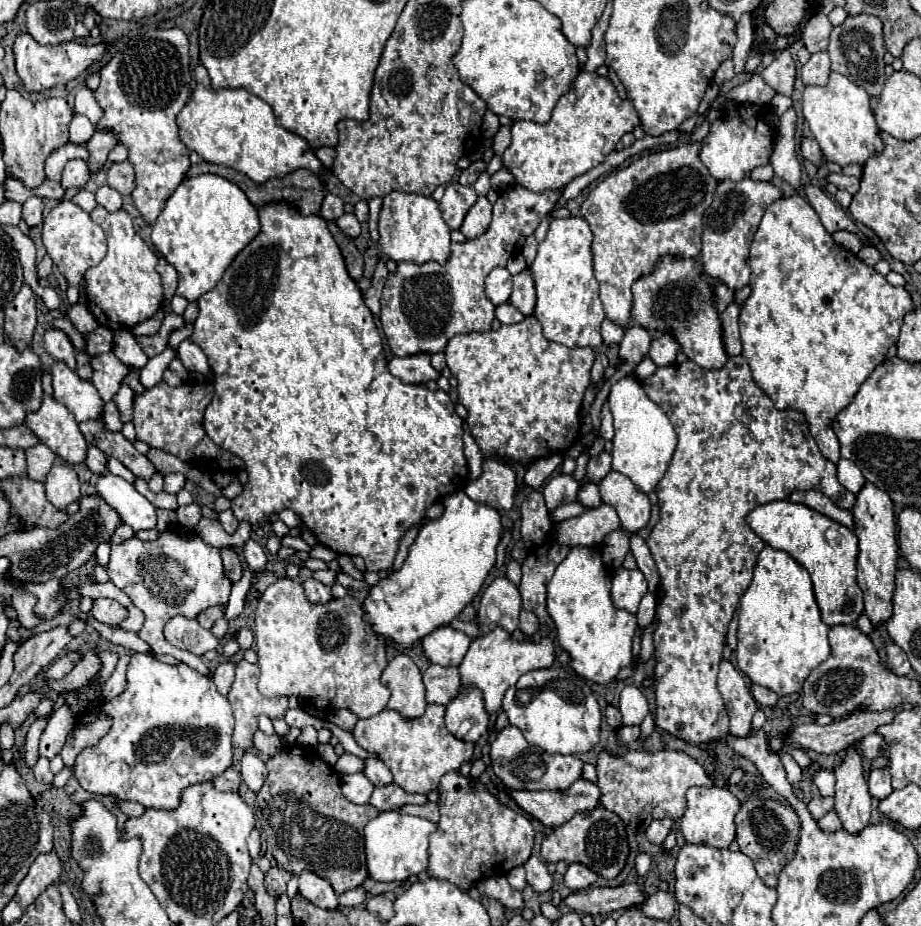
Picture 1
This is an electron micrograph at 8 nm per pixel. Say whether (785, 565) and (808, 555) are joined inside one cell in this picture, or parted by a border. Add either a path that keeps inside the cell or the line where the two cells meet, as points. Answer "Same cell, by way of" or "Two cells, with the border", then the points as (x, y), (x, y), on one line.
Two cells, with the border (766, 545), (785, 551), (785, 553), (791, 555), (799, 565), (805, 567), (809, 572), (814, 596), (819, 606), (821, 621), (830, 628)

